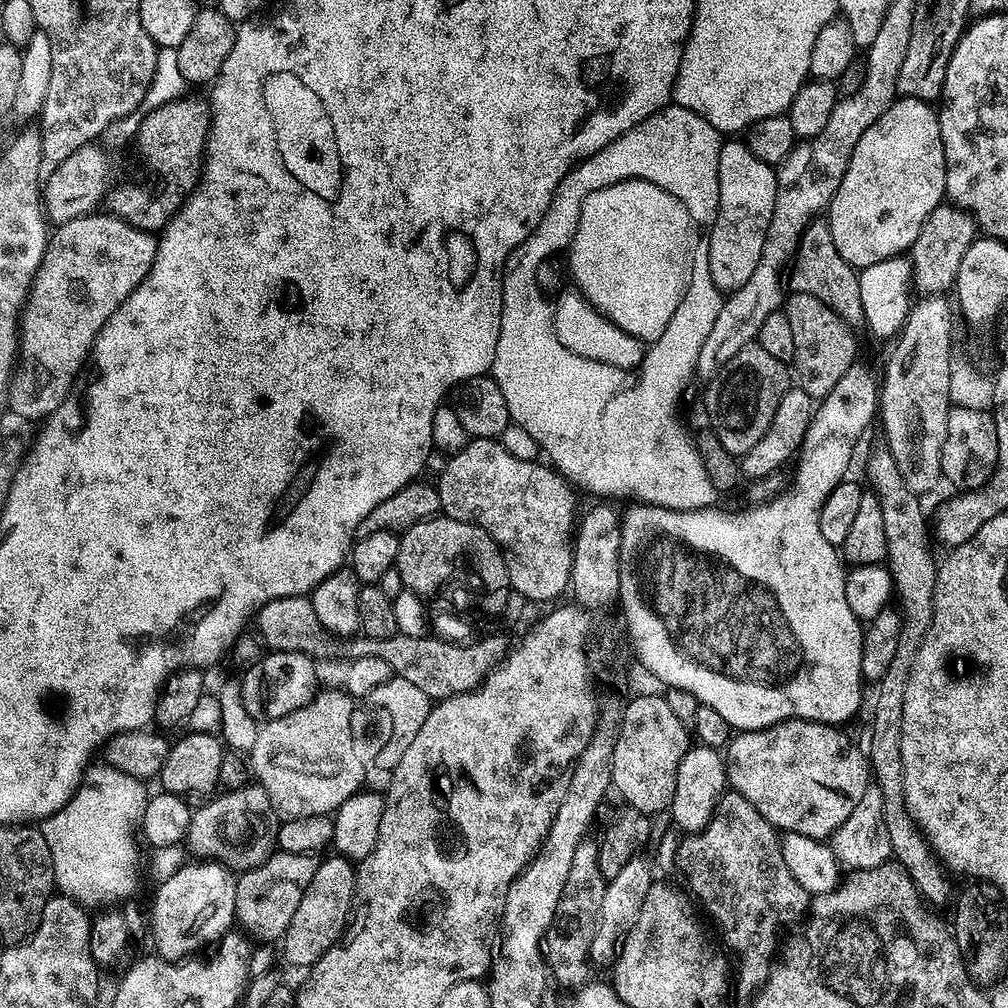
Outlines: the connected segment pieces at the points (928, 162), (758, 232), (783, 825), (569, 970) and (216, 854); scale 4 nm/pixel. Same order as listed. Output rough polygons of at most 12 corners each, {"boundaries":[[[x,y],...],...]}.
{"boundaries":[[[893,100],[826,209],[857,270],[945,199],[937,109]],[[721,143],[706,270],[731,294],[754,274],[777,169]],[[839,727],[737,731],[726,780],[781,833],[824,842],[870,786]],[[599,843],[578,846],[540,943],[564,988],[590,980],[588,964],[605,879]],[[263,785],[193,811],[193,857],[241,873],[272,855],[282,820]]]}

